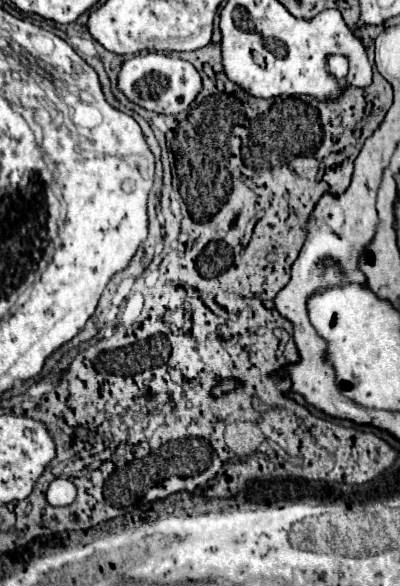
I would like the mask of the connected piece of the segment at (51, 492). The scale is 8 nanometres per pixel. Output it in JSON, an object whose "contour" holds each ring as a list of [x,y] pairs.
{"contour":[[[56,478],[46,492],[46,500],[50,506],[68,506],[76,500],[76,496],[78,496],[78,488],[68,478]]]}

